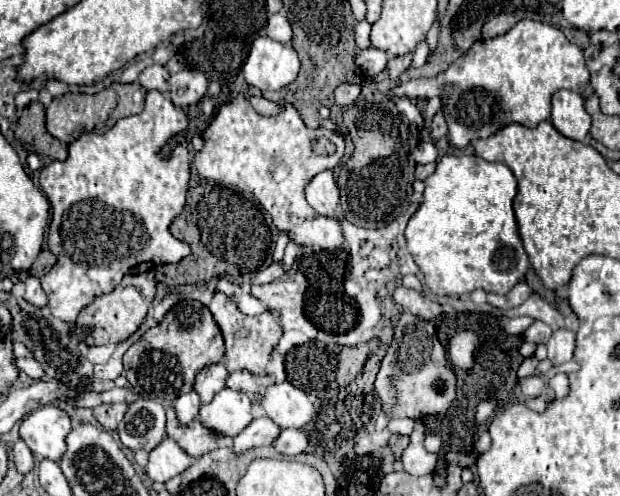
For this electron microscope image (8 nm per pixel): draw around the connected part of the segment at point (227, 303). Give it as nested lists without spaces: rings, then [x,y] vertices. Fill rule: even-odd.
[[[216,292],[212,302],[208,304],[216,324],[220,326],[222,334],[224,334],[224,342],[226,342],[226,354],[224,354],[224,364],[230,372],[234,370],[248,370],[252,374],[266,374],[266,364],[270,360],[270,354],[274,350],[274,346],[278,344],[280,336],[282,336],[282,326],[278,322],[278,314],[276,312],[262,312],[258,316],[246,316],[242,314],[236,304],[222,292]]]

